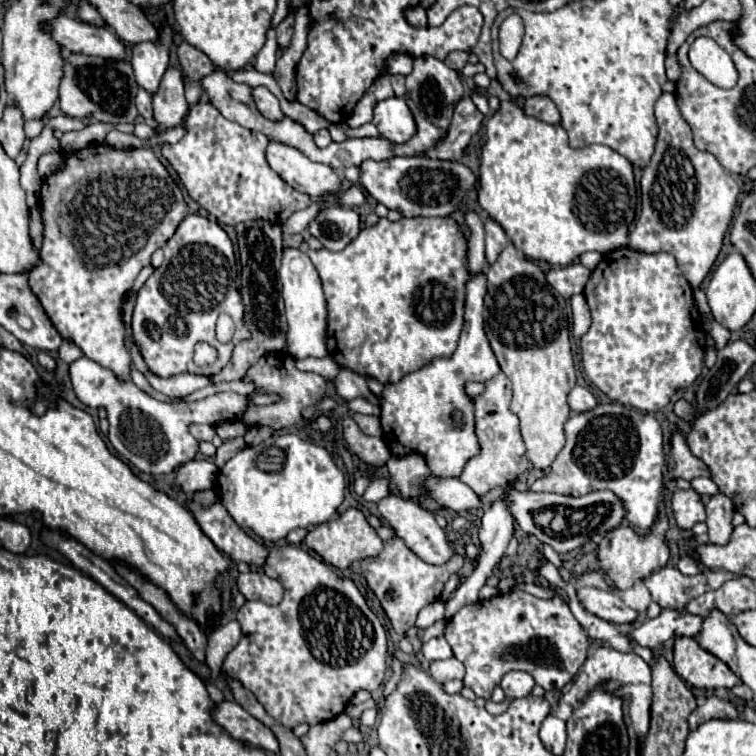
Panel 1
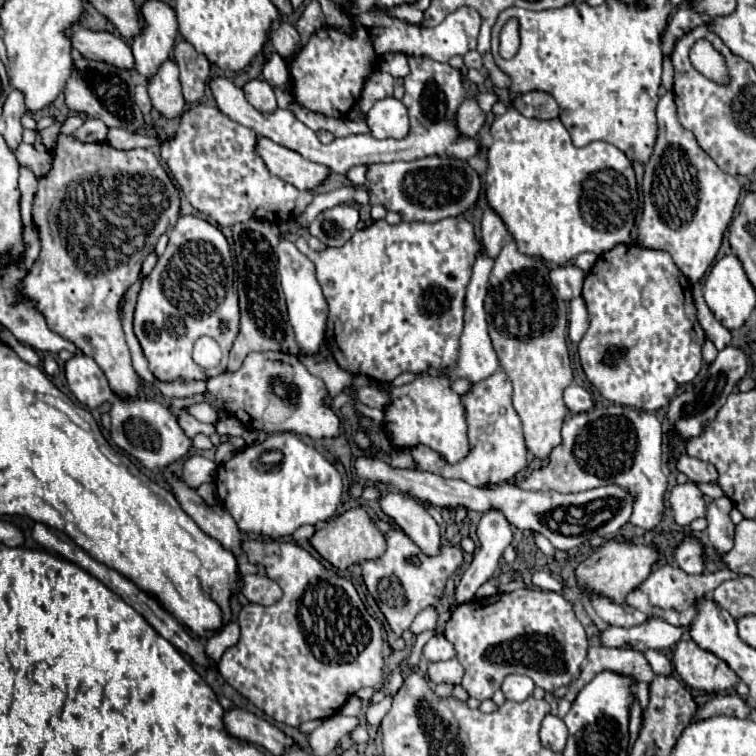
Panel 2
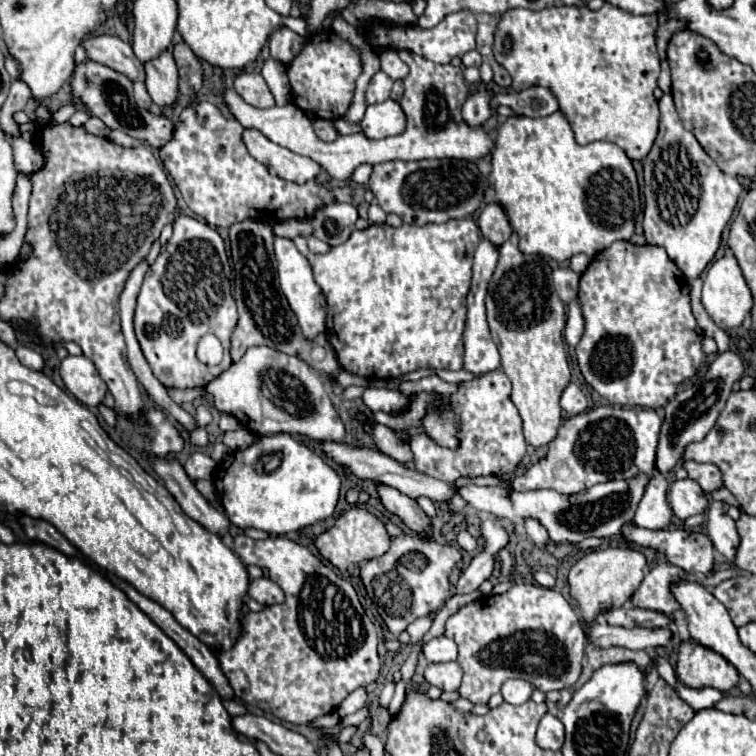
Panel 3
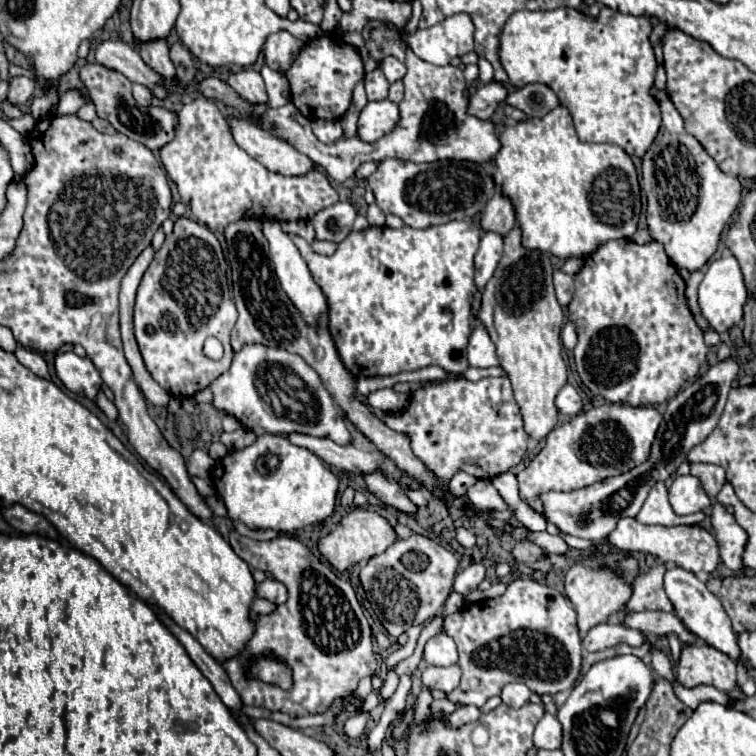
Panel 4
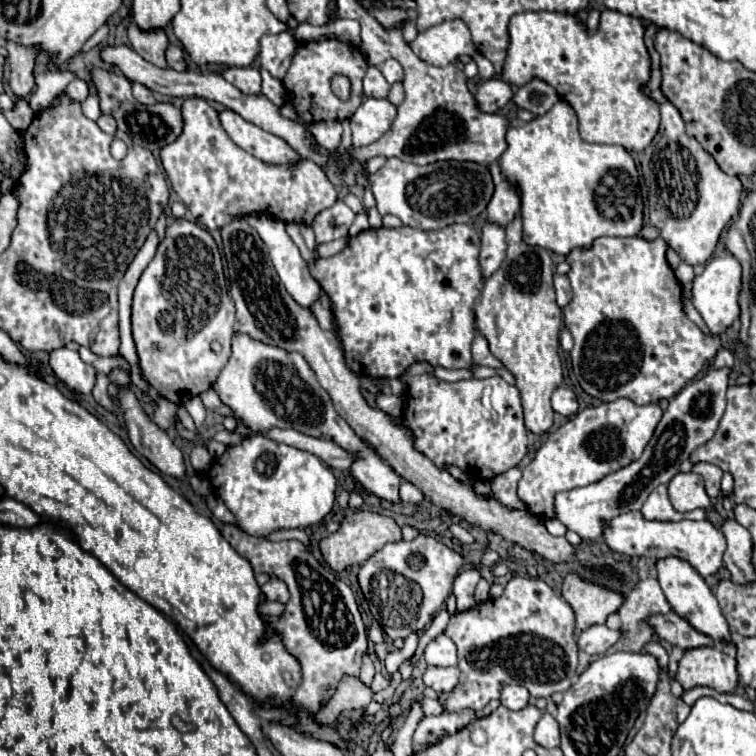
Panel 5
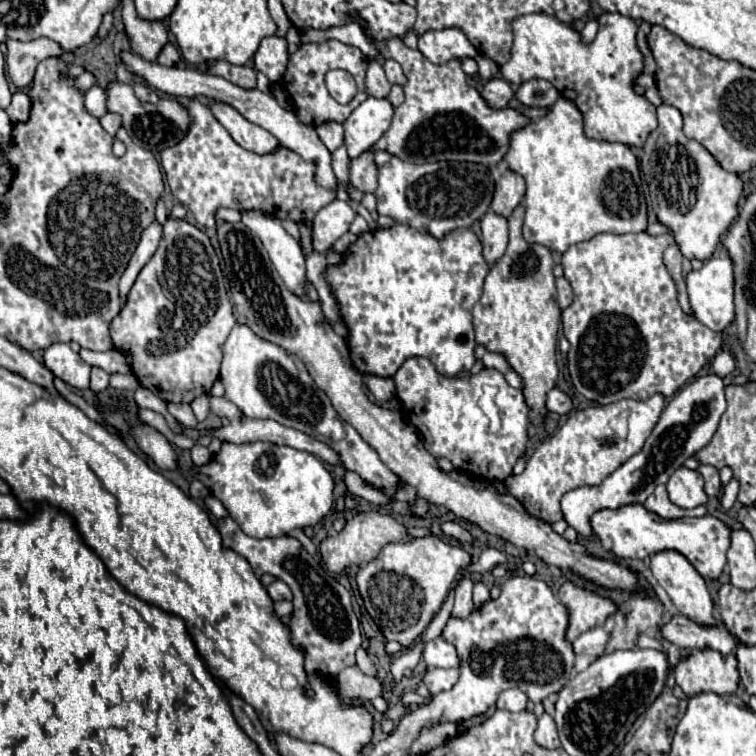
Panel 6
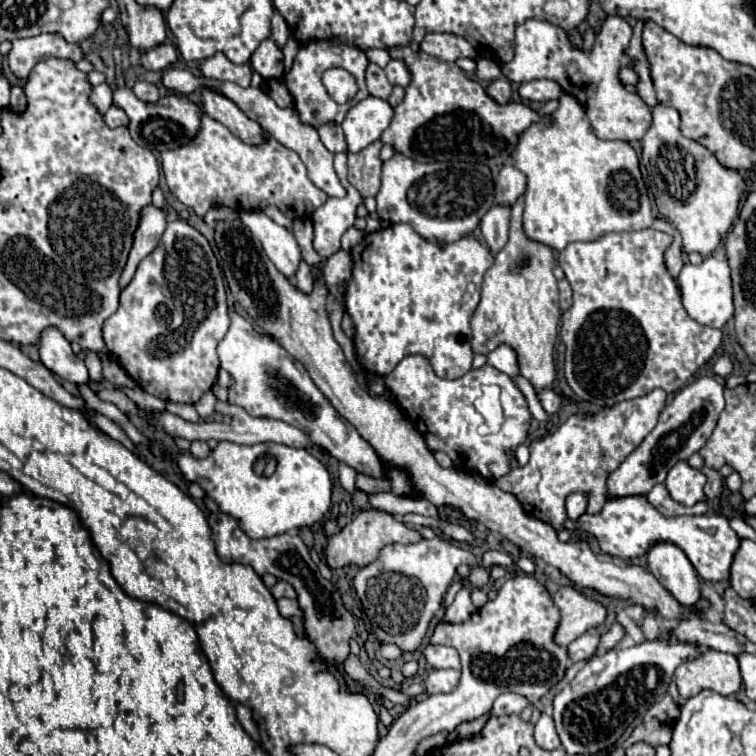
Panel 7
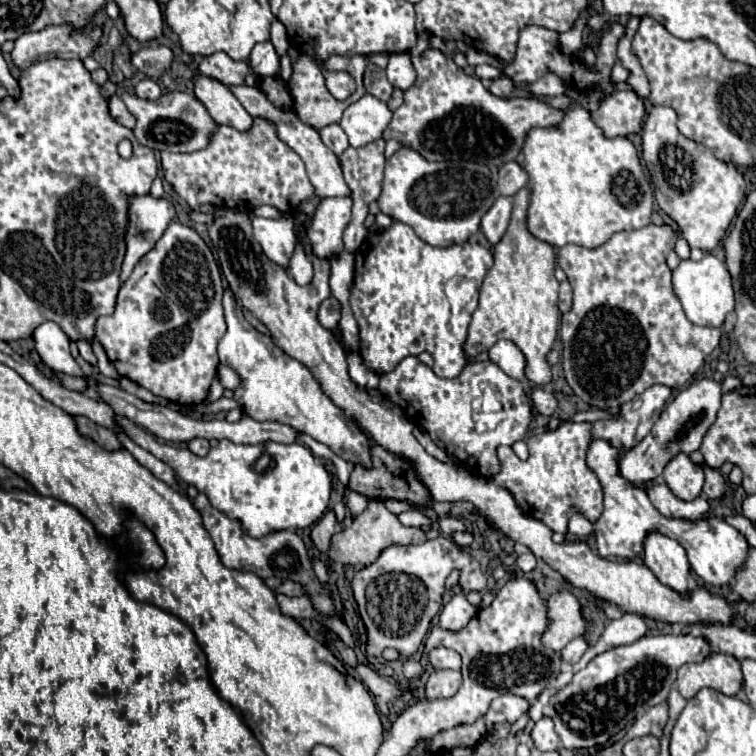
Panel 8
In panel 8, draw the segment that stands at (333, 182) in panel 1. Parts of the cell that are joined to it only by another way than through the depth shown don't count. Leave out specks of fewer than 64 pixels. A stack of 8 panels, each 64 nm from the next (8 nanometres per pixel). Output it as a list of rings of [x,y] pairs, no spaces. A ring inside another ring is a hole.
[[[196,74],[192,82],[196,98],[208,108],[218,124],[228,124],[236,130],[248,130],[252,126],[252,116],[242,108],[226,84],[202,74]]]

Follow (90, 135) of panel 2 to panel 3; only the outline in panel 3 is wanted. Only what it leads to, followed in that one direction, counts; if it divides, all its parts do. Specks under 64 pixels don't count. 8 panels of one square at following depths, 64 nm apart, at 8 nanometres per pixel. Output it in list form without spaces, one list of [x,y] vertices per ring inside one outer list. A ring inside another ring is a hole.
[[[92,116],[92,118],[84,124],[84,128],[86,128],[88,132],[96,134],[96,136],[108,136],[108,134],[110,134],[110,128],[106,128],[106,124],[104,124],[102,120],[98,120],[96,116]]]

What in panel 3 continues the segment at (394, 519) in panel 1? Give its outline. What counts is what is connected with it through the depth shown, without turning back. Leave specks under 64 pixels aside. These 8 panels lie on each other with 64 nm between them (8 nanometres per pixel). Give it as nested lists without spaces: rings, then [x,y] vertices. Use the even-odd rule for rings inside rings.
[[[376,484],[376,490],[378,490],[378,496],[380,496],[380,500],[382,500],[382,504],[390,510],[390,512],[394,512],[394,514],[398,514],[400,518],[402,518],[402,522],[410,528],[410,530],[414,530],[414,532],[418,532],[422,538],[428,538],[430,536],[430,518],[424,514],[424,510],[416,504],[416,500],[412,500],[410,496],[406,496],[406,494],[402,494],[402,492],[398,492],[396,488],[390,488],[390,486],[386,486],[386,484]]]

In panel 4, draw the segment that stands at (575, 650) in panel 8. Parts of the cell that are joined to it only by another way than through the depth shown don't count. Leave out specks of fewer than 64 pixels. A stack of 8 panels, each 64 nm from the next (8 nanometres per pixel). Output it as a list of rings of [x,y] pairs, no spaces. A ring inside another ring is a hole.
[[[604,622],[590,628],[588,634],[582,638],[582,646],[588,652],[600,652],[604,648],[610,648],[622,642],[630,646],[640,646],[644,642],[644,634],[626,626],[610,626]]]

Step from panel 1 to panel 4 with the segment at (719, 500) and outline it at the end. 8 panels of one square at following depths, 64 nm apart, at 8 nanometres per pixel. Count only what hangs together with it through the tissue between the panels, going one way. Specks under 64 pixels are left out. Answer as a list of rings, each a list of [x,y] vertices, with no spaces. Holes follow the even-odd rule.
[[[714,504],[714,508],[712,508],[712,526],[714,526],[716,540],[720,544],[722,562],[734,574],[742,572],[744,570],[742,552],[744,552],[746,540],[748,540],[746,530],[738,526],[738,522],[734,520],[734,516],[728,514],[722,504]]]

